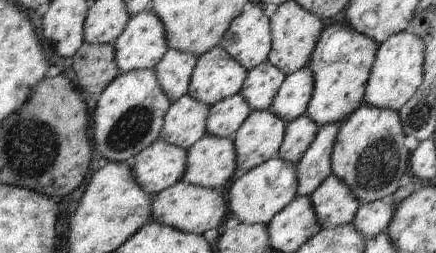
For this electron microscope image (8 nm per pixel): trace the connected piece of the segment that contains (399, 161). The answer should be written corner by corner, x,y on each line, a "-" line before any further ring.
361,105
340,124
330,156
332,174
342,180
361,203
389,199
399,188
401,176
409,173
411,151
403,144
405,136
398,112

